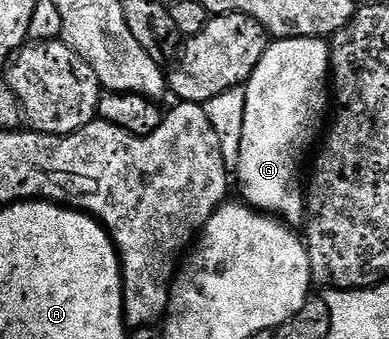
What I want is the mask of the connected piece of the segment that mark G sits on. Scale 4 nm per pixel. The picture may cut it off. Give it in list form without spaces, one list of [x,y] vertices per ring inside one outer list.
[[[281,37],[279,39],[273,40],[271,44],[269,44],[268,50],[265,51],[265,53],[262,55],[262,59],[258,63],[258,67],[254,67],[254,75],[252,76],[251,79],[248,80],[248,84],[246,86],[246,119],[242,123],[242,151],[238,155],[238,167],[234,170],[234,177],[235,177],[235,180],[236,180],[236,177],[238,180],[240,180],[240,193],[242,196],[245,197],[245,198],[244,197],[241,197],[241,198],[243,198],[243,200],[247,202],[247,204],[251,206],[251,208],[265,215],[271,215],[277,219],[283,219],[285,222],[287,222],[289,226],[292,226],[292,227],[299,226],[301,222],[305,220],[305,217],[306,217],[306,185],[305,185],[305,182],[302,180],[302,173],[300,177],[300,164],[302,164],[304,161],[304,152],[306,152],[308,148],[310,148],[309,150],[311,150],[313,146],[317,144],[318,138],[321,136],[321,133],[322,133],[322,126],[325,124],[324,112],[326,112],[327,109],[329,112],[329,109],[330,109],[330,62],[331,62],[331,59],[332,59],[332,50],[330,48],[329,42],[325,40],[325,38],[323,37]]]

